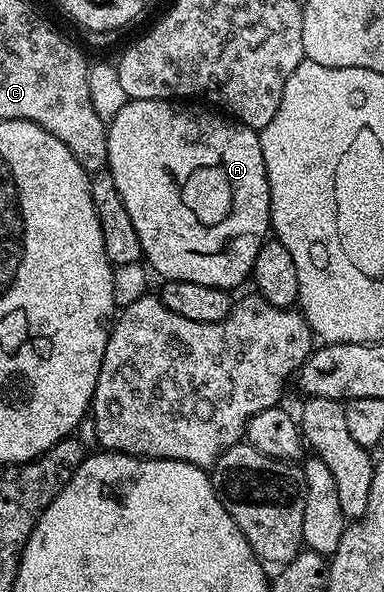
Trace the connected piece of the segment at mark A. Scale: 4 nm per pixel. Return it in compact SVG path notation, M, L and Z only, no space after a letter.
M132 99L123 105L113 119L109 120L106 129L108 141L108 169L116 181L116 189L120 189L120 201L124 201L124 209L128 209L128 217L132 217L132 226L136 228L136 237L140 237L142 258L149 270L162 275L163 280L196 281L196 285L212 285L223 289L235 289L242 282L251 278L256 261L256 253L260 253L262 244L271 234L270 225L270 186L268 173L264 165L264 153L258 140L259 132L248 129L237 121L228 121L222 113L210 111L177 111L173 102L165 99Z

